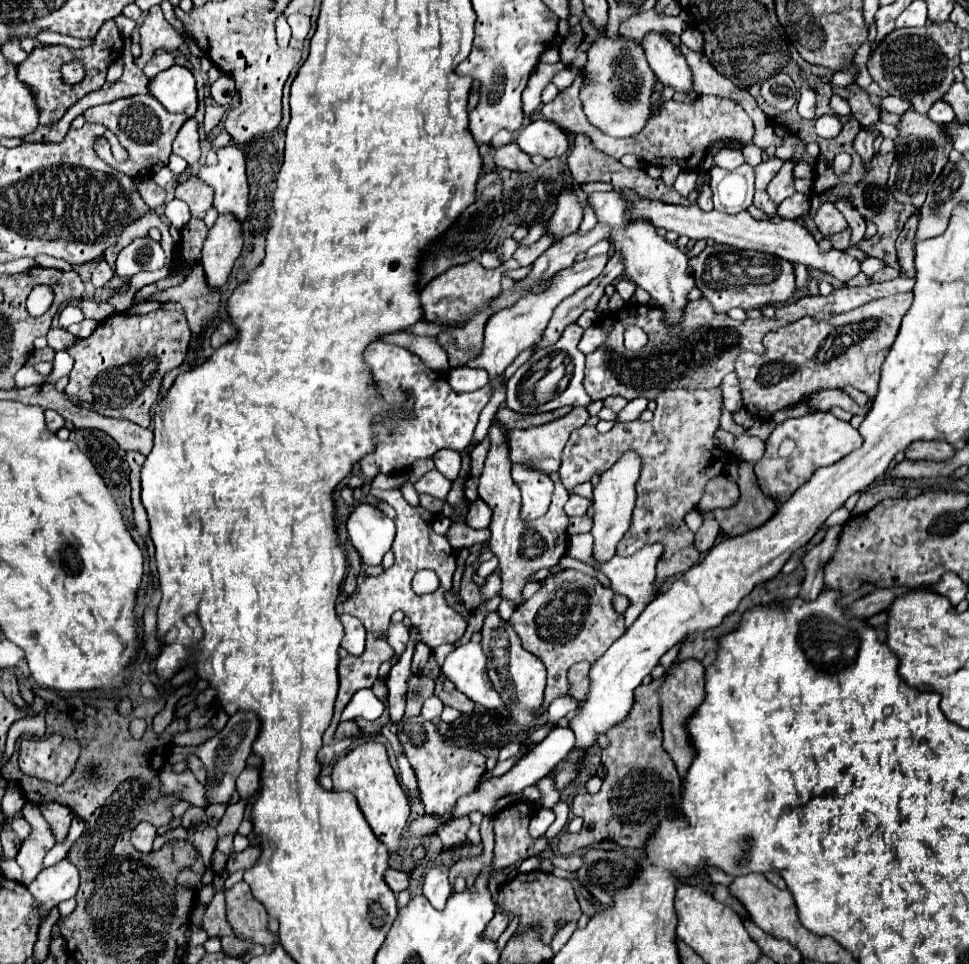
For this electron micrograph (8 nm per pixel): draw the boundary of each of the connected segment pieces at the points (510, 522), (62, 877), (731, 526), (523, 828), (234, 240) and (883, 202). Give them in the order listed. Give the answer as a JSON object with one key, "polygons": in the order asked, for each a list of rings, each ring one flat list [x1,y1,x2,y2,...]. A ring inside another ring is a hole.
{"polygons":[[[496,423,490,427,488,435,490,435,492,445,490,445,490,451,486,457,484,473,478,483,478,495,486,505,490,505,490,511,492,511,492,521,488,525,488,529,490,529,488,547,500,561,498,569,500,569,502,589,498,595,502,599,512,601,518,607,524,603,522,589,530,581,530,577,534,573,538,573,540,569,556,567,568,551,568,533,566,533,568,515,564,521,564,503,568,501,570,493,564,489,564,485,560,481,556,481,556,489,553,491,547,513,532,521,520,521,520,489,516,487,516,483,510,477,512,463,508,459,508,443,504,441,502,433,504,433,504,429,500,429],[564,533,566,533,566,539,564,539]],[[62,859,60,863,46,867,30,885,28,891,34,895,34,899,40,903,39,913,41,921,46,913,56,907,58,903,72,899,78,891,78,869,68,861]],[[742,461,738,467,738,475,742,475,740,501,730,509,716,509,714,511,714,517,720,523,720,529,728,537,744,535,744,533,764,525,764,521,772,519,778,509,776,503,760,491,756,477,754,477,754,471,752,471,752,463]],[[518,801,514,811,504,811,502,829,494,829,496,847,494,847,494,869,512,867,532,855,544,853,550,843,546,837,532,839,528,833,528,821,534,809,528,803]],[[230,213,218,217,216,223,208,229,200,259,210,287,222,287,228,281,228,275,242,251,242,245,244,235,240,221,236,221,236,217,232,217]],[[766,103,760,105,760,107,768,113,768,117,770,117,772,123,784,125,784,127,790,129,794,135,798,135,798,139,802,139,802,141,806,141,806,143,816,141,816,143,820,145,818,163,816,163,816,167,814,167,812,209,810,209,806,221,802,223,802,225,814,235,814,239,816,239,816,241,830,239,830,243,832,243,834,249,848,249,848,245,850,245,850,229,846,229,846,231,842,231,842,233,836,233,836,235,832,235,832,237,826,237,826,235,822,235,822,233,814,227,814,213,816,213,818,207,820,207,822,203,826,203,826,201,850,199,850,201,854,203,854,207,860,211,860,215,862,215,864,219,870,219,870,221,874,221,874,223,878,225,878,235,876,235,874,239,868,239,868,241,862,239,858,247,866,253,866,257,876,257,876,259,884,261,884,263,890,265,890,267,898,267,894,241,896,241,896,237,902,233,904,223,906,223,904,217,908,217,908,215,904,215,904,207,902,207,900,203,894,201,894,197,892,197,892,193,888,193,888,185,886,185,886,181,888,181,888,169,890,169,892,161,894,161,894,153,888,153,888,155,876,155,876,157,872,159,872,163,864,165,862,159,858,157,858,153,856,153,854,147,852,147,852,141,854,141,854,137,856,137,858,131,860,131,860,123,858,123,852,115,842,117,844,127,842,127,842,133,840,133,836,139,822,139,822,137,818,137,816,131,814,131,814,121,806,121,806,119,802,119,800,115,796,115,796,111,786,113,786,117,776,119,776,109,768,107],[838,153,848,153,848,155,852,155,852,167,850,167,842,177,834,175,834,171,832,171,832,161,834,161,834,157,836,157]]]}

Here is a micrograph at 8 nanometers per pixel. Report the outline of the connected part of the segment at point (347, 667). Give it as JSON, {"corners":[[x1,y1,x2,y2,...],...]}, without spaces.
{"corners":[[368,633,366,649,362,655,346,655,344,659,340,659,340,665,338,665,340,687,338,687,332,723,324,731,324,745,334,741,334,731,338,727,340,713,348,705,352,695,362,687,372,687,372,683,378,677,378,667,384,661,390,661,392,655,394,655,394,649,386,641,386,637,380,637,378,633]]}

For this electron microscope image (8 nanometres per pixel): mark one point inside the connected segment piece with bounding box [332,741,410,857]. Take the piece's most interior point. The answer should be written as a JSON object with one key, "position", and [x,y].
{"position":[365,772]}

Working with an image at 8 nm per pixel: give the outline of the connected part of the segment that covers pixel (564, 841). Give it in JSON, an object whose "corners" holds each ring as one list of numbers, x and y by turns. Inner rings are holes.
{"corners":[[658,679,636,687,636,703,632,713,622,725,616,725,606,733,610,747,602,749,602,765,608,769,608,775,596,795,590,795,584,787,578,787,572,801,572,813,584,819,584,827,576,835,560,837,558,851,562,855,572,855,574,851,588,849,600,841,614,841,620,847,640,849,658,821,670,815,672,795,680,797,680,775,662,747,660,699,656,693,660,683,662,681]]}

